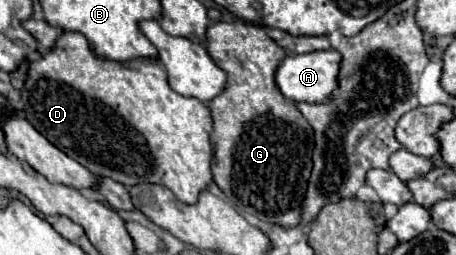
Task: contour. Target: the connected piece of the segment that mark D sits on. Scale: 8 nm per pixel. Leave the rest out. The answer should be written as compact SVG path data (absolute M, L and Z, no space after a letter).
M63 32L63 36L57 40L55 48L41 58L41 62L31 62L29 64L29 78L25 82L25 88L21 90L23 98L23 114L25 118L31 122L31 126L43 134L53 146L57 146L61 152L65 152L67 156L71 156L73 160L77 160L79 164L83 164L91 174L95 176L103 176L103 178L113 178L115 182L131 188L137 184L161 184L165 188L169 188L181 202L185 204L195 204L199 194L203 190L207 190L207 186L213 182L213 174L211 174L211 160L213 160L213 148L211 148L211 130L213 130L213 118L211 118L211 110L207 108L205 102L197 100L197 98L185 98L181 94L177 94L169 82L167 82L167 72L163 68L163 64L159 64L157 60L151 58L139 58L133 62L113 62L113 60L105 60L99 58L97 54L93 54L87 38L79 32Z

